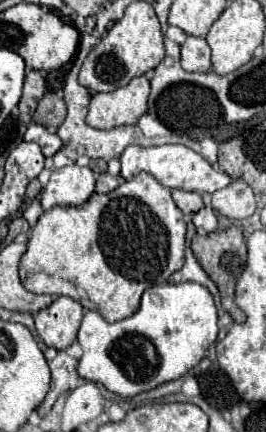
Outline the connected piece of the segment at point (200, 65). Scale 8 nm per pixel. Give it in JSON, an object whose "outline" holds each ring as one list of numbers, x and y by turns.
{"outline":[[187,37,187,41,181,45,181,67,185,71,211,71,211,59,209,59,209,45,203,37]]}

